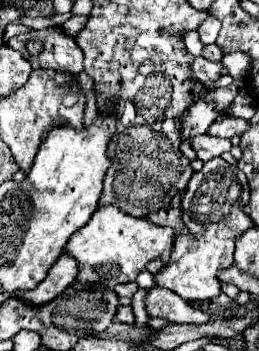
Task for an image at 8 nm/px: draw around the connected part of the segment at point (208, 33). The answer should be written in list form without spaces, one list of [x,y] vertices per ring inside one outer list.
[[[207,16],[205,22],[197,28],[199,36],[201,36],[201,42],[203,44],[213,44],[217,40],[217,30],[221,28],[221,22],[217,22],[217,18],[213,16]]]

